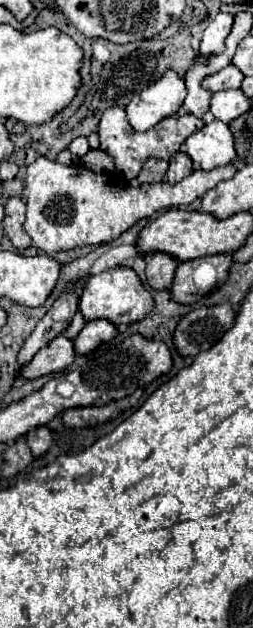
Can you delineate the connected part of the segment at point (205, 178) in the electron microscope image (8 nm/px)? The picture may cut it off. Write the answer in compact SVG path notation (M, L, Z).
M37 157L31 165L27 165L23 191L27 199L27 219L23 227L33 239L33 245L47 255L83 245L103 245L117 239L139 219L151 217L161 209L187 207L193 199L203 197L219 181L231 179L235 171L237 169L233 165L223 165L211 171L193 171L175 185L161 181L131 187L125 179L119 179L113 173L93 173L79 165L61 165L47 157Z

